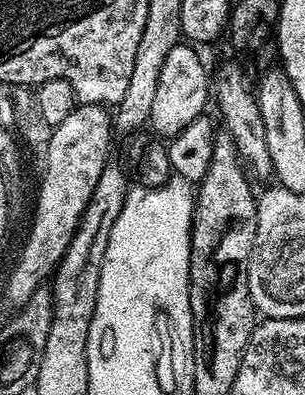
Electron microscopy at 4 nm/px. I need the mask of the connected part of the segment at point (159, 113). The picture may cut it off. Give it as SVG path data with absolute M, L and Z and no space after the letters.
M179 44L175 48L171 48L171 52L167 55L167 60L163 63L163 69L159 72L159 88L155 88L155 100L151 104L151 116L148 125L153 126L152 133L160 136L162 139L168 140L173 138L179 132L183 132L183 128L187 128L187 124L191 124L191 120L195 120L199 115L206 113L207 107L211 102L211 74L205 71L205 66L201 63L201 58L193 50L194 47L189 44Z

